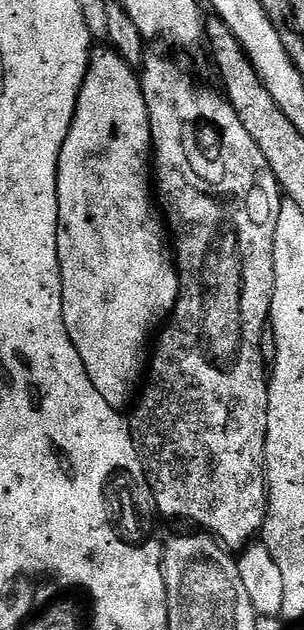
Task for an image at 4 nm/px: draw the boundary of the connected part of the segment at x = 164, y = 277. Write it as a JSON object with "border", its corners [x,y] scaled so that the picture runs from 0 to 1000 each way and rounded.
{"border":[[[368,76],[319,78],[289,94],[289,113],[276,122],[270,140],[257,146],[257,165],[230,197],[230,210],[204,229],[204,241],[191,254],[184,275],[184,310],[191,311],[191,419],[204,432],[204,502],[217,514],[217,527],[257,552],[257,565],[270,565],[270,578],[283,578],[283,590],[336,627],[336,635],[378,651],[405,652],[438,643],[480,587],[480,557],[507,525],[563,500],[592,468],[592,432],[579,425],[572,390],[559,383],[559,367],[507,319],[507,246],[500,243],[500,205],[493,184],[480,171],[480,152],[467,146],[461,117],[395,86]]]}

